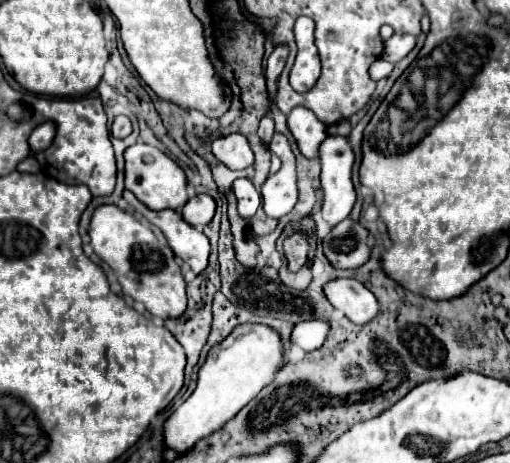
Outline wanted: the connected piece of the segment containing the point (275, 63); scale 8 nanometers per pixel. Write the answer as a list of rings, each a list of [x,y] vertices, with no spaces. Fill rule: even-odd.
[[[277,47],[277,49],[269,55],[269,59],[267,59],[265,79],[268,97],[271,103],[273,103],[275,95],[277,95],[277,77],[279,77],[281,71],[283,71],[283,65],[285,65],[285,61],[287,61],[287,53],[289,53],[287,47]]]

